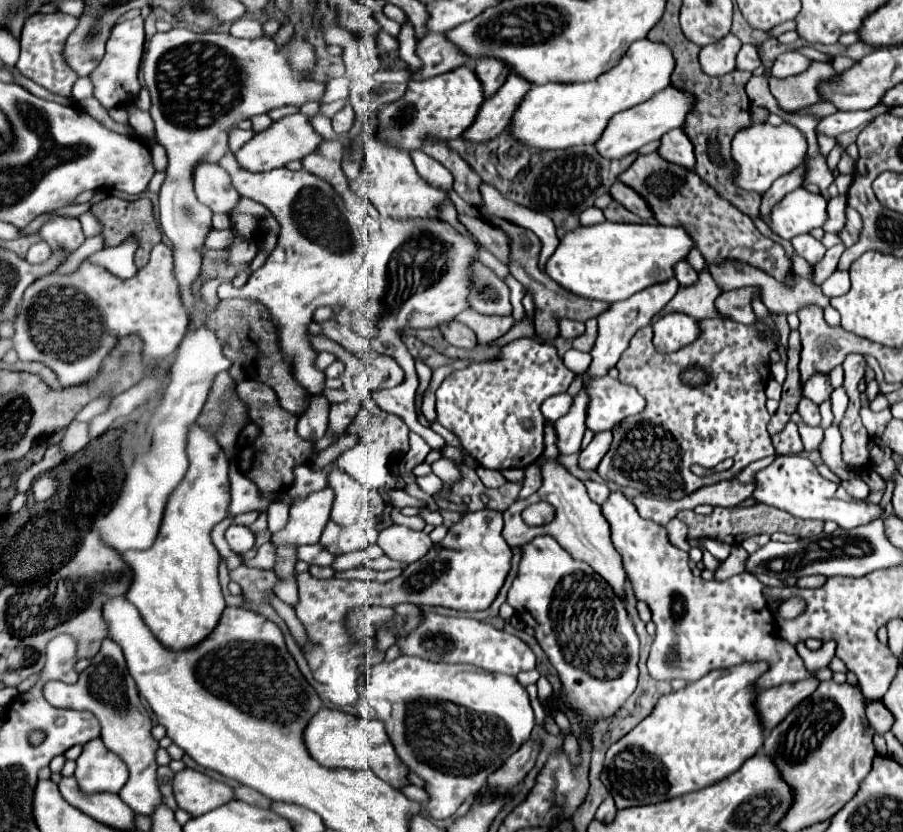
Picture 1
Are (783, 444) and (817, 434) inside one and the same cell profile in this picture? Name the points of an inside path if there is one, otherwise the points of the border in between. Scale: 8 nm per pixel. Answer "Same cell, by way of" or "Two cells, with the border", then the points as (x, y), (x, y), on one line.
Two cells, with the border (797, 425), (804, 445), (804, 450)

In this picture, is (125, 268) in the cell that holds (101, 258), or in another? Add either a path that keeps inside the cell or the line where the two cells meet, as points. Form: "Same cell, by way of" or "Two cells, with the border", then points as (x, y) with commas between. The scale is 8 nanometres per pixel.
Same cell, by way of (113, 264)

